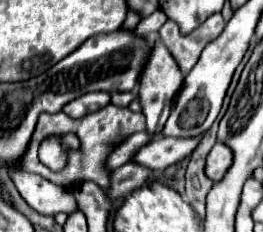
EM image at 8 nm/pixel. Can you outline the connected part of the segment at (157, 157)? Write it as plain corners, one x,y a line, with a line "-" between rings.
196,135
192,139
172,139
172,141
166,141
166,137
156,137
136,153
134,161
154,171
164,171
166,167
176,165
186,157
190,157
202,137
204,135

